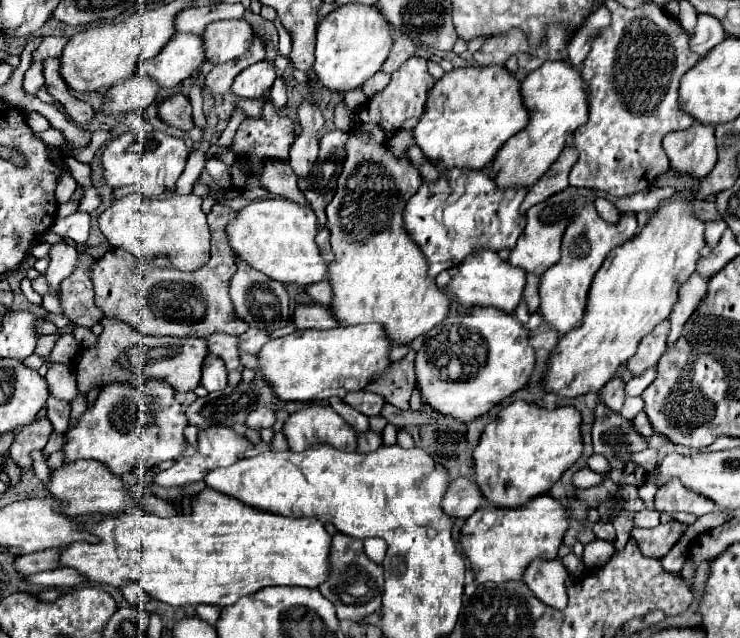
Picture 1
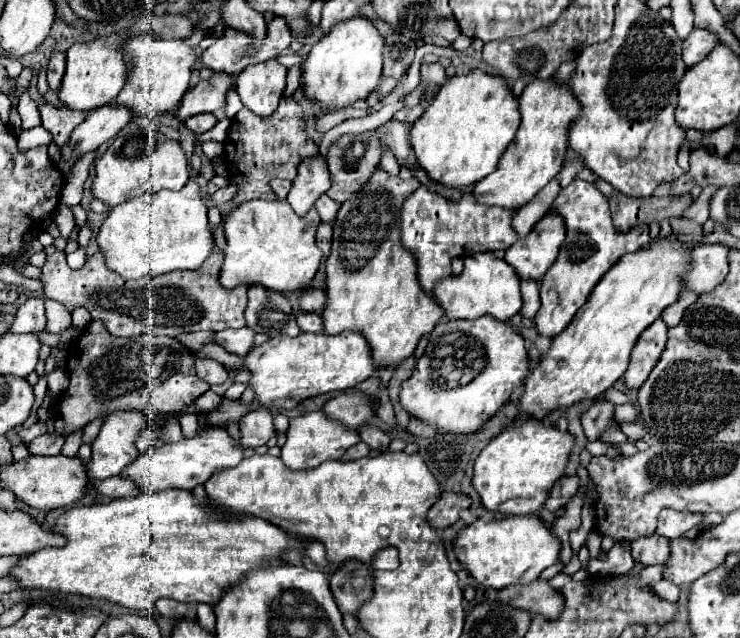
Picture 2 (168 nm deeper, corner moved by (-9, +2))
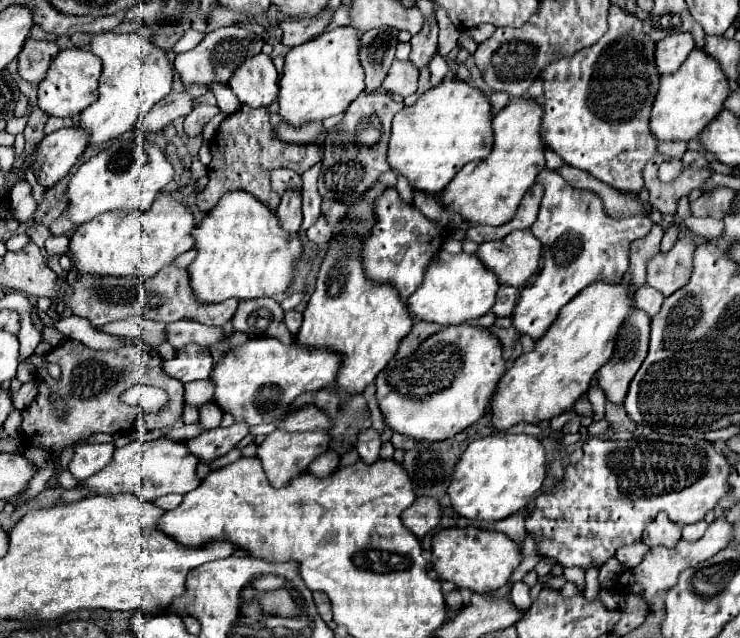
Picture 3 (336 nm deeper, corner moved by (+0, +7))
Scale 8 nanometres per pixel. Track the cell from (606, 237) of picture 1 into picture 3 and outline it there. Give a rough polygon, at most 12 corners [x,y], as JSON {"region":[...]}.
{"region":[[543,169],[531,231],[543,265],[515,329],[543,337],[583,287],[619,281],[649,217],[607,217],[595,193]]}

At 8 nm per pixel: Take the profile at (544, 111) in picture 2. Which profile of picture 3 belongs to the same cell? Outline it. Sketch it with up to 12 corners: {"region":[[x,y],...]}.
{"region":[[511,97],[491,155],[441,203],[475,225],[513,219],[545,169],[543,109]]}

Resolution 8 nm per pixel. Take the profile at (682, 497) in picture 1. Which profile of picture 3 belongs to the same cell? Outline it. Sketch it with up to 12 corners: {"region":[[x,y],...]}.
{"region":[[657,515],[643,531],[649,547],[673,547],[681,525]]}

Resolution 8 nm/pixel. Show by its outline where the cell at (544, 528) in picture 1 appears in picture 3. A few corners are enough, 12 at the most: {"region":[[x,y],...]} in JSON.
{"region":[[499,531],[433,535],[433,569],[475,593],[503,587],[521,545]]}

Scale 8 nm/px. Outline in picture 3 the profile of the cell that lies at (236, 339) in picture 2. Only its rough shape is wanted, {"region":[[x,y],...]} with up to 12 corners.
{"region":[[197,321],[167,325],[175,349],[225,341],[223,327]]}

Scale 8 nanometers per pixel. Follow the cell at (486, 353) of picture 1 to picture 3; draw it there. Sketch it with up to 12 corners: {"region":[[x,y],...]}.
{"region":[[461,323],[375,379],[389,427],[443,441],[479,421],[507,369]]}

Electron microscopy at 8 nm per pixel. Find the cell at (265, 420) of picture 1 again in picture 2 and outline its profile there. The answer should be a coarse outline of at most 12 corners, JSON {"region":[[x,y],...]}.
{"region":[[266,408],[242,416],[238,444],[262,446],[274,436]]}

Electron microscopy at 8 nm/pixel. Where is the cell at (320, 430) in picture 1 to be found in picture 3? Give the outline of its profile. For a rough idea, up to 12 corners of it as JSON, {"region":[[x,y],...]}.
{"region":[[275,429],[259,445],[273,487],[327,451],[329,433]]}

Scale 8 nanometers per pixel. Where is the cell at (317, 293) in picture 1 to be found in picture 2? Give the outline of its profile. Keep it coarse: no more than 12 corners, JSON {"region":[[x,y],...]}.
{"region":[[320,288],[302,292],[302,312],[322,312],[326,292]]}

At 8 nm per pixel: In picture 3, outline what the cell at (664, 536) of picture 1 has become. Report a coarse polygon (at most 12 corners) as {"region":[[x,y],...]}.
{"region":[[645,543],[617,549],[615,557],[625,569],[637,567],[647,555]]}

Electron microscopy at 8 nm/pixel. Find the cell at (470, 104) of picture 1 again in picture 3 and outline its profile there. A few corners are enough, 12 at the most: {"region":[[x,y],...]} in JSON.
{"region":[[447,77],[391,127],[389,163],[441,193],[493,149],[487,95]]}

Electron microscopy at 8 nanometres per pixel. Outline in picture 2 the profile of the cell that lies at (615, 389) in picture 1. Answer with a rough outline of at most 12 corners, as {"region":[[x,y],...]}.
{"region":[[598,400],[582,414],[588,440],[598,440],[614,418],[614,404]]}

